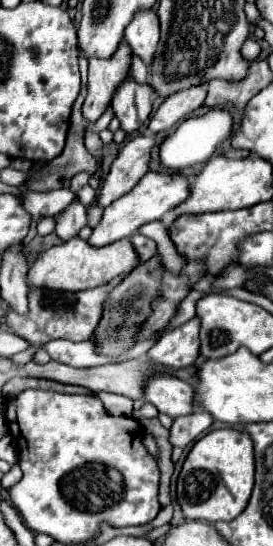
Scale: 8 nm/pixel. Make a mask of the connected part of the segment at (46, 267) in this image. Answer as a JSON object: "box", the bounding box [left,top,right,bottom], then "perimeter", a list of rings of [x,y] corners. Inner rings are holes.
{"box":[29,238,139,292],"perimeter":[[[73,238],[69,242],[49,248],[35,260],[33,268],[29,270],[29,284],[51,290],[67,290],[67,292],[87,290],[87,288],[103,286],[121,274],[129,274],[137,264],[139,264],[139,256],[129,240],[119,240],[109,246],[95,248],[83,238]]]}

